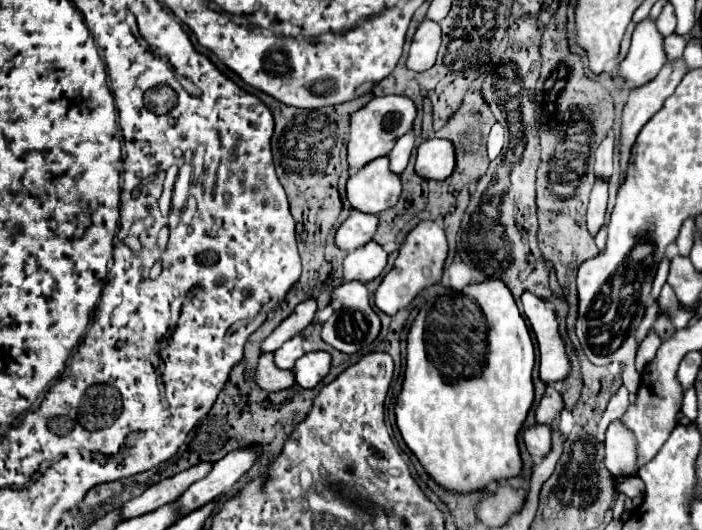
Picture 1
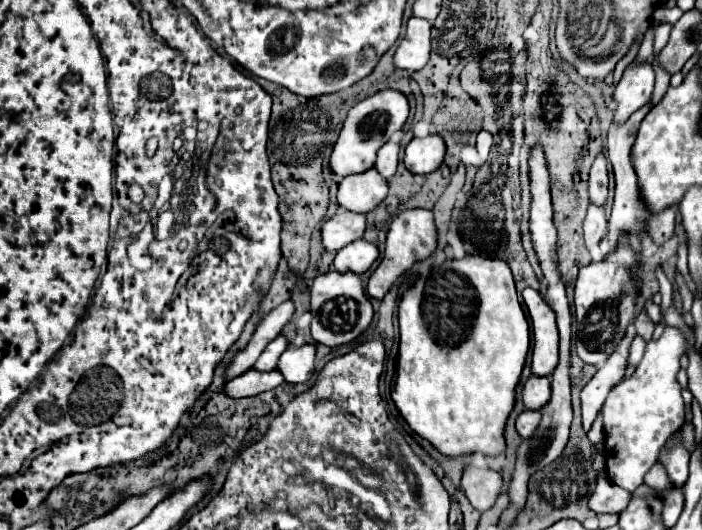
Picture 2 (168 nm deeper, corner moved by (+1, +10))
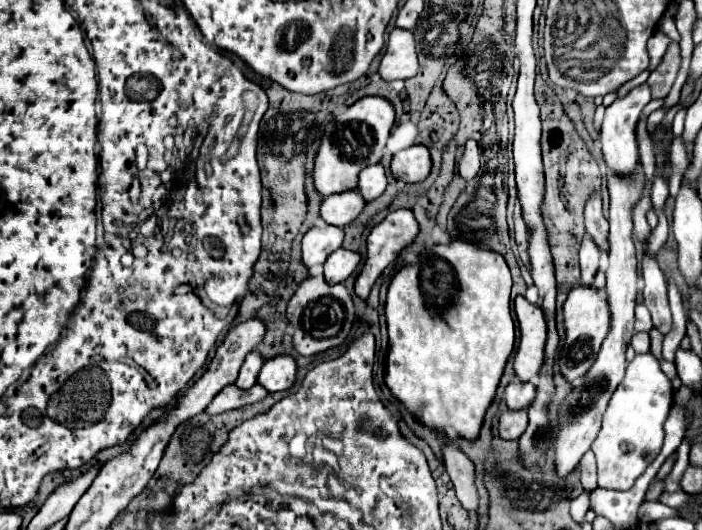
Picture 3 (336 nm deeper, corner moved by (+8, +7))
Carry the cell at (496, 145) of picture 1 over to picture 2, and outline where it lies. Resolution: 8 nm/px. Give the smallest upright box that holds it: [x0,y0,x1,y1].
[476,130,492,160]

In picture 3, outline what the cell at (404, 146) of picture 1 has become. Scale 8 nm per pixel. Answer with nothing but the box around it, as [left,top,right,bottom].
[359,163,387,201]

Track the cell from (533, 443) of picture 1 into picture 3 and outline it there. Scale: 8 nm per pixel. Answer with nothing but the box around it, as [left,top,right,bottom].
[499,411,527,439]

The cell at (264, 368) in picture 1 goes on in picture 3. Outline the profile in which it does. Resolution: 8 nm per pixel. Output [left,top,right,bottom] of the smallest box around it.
[207,383,267,415]

